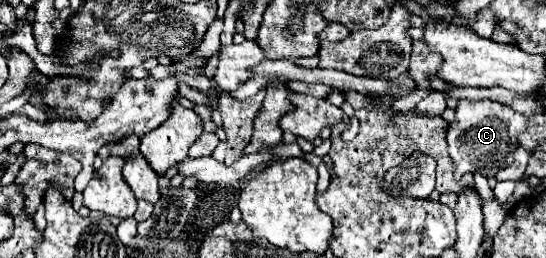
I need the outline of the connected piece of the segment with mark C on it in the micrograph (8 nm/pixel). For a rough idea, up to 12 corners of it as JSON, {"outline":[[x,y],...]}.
{"outline":[[461,100],[447,128],[453,174],[495,176],[529,118]]}

